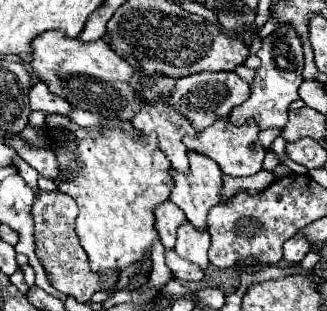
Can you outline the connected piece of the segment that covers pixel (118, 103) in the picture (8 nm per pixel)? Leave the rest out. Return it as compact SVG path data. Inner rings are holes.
M45 31L33 39L33 61L29 63L33 73L37 73L61 99L67 99L79 109L99 113L103 117L115 117L119 121L131 121L141 107L145 107L145 99L141 99L141 91L155 87L153 75L135 73L133 67L115 55L109 47L105 47L103 39L83 43L79 39L67 39L61 31ZM131 79L139 79L139 89L131 85Z

